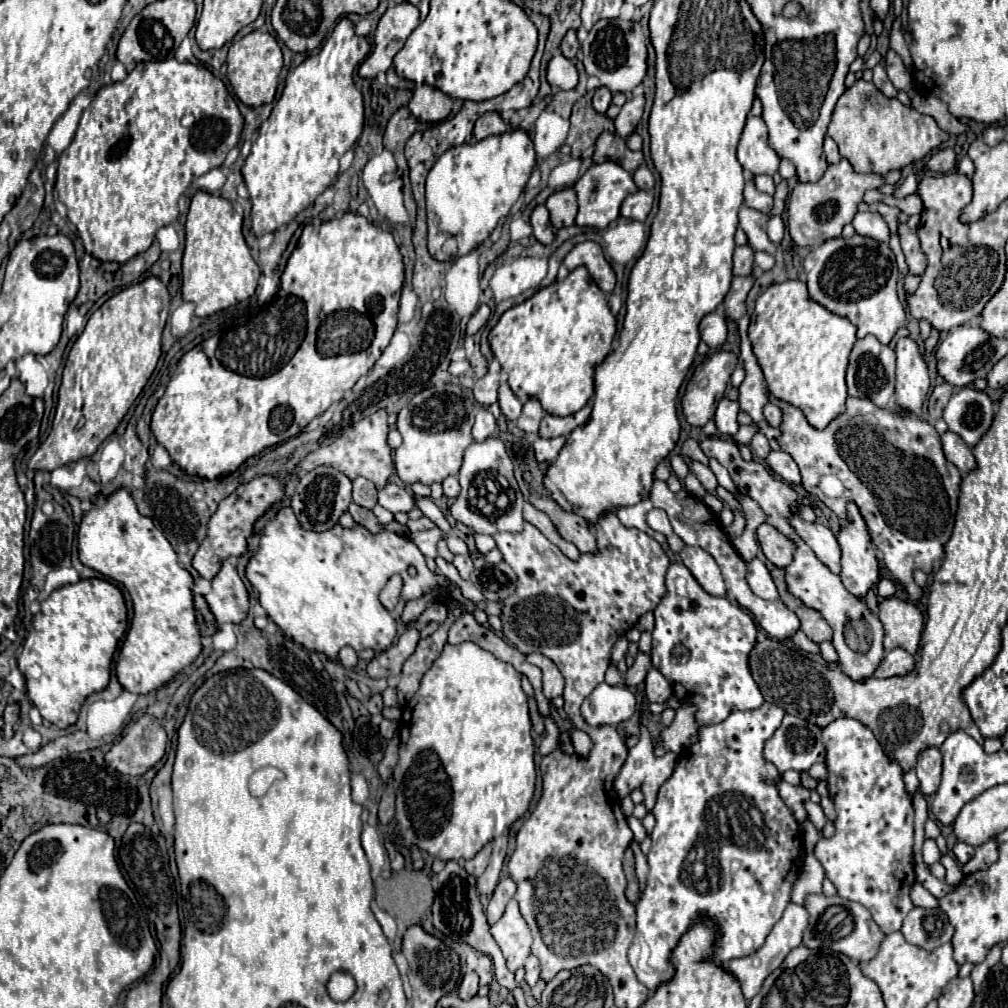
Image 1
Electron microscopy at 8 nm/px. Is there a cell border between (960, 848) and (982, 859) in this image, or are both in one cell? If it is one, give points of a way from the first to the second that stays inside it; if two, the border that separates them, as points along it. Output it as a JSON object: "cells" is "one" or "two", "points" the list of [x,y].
{"cells":"two","points":[[960,865],[967,863],[975,855],[975,848]]}

